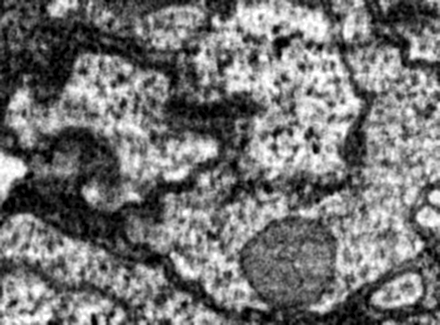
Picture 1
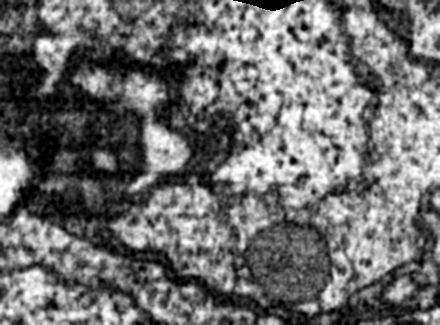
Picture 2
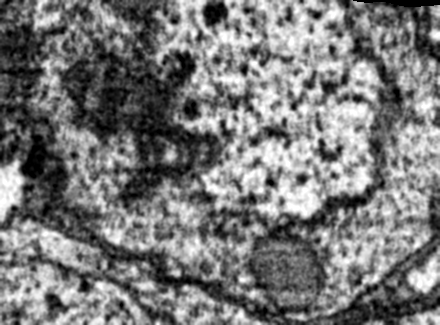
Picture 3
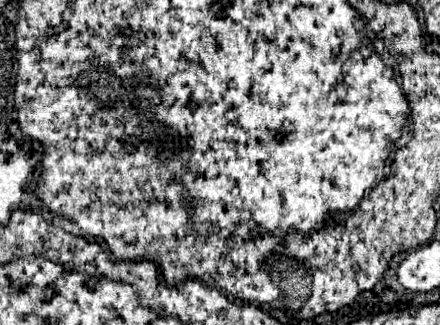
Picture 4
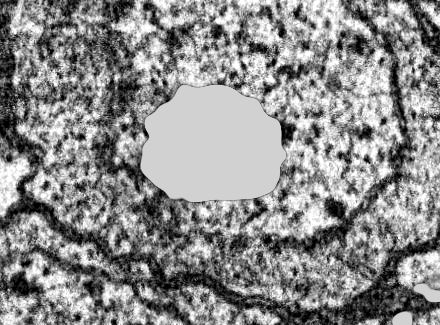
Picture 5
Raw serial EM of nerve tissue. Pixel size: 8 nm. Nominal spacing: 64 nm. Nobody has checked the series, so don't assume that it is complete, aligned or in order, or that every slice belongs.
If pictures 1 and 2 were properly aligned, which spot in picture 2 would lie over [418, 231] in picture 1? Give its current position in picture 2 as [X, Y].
[415, 234]

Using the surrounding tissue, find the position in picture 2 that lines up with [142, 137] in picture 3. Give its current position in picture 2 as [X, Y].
[141, 135]

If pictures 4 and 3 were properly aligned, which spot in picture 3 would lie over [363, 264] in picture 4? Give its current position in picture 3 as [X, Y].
[365, 267]

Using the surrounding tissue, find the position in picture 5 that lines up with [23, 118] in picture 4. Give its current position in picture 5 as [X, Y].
[25, 119]

